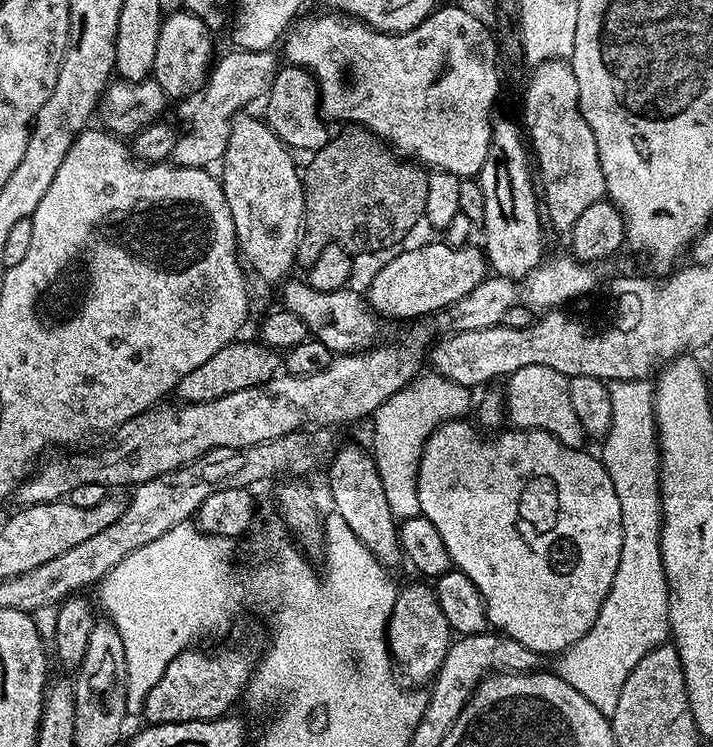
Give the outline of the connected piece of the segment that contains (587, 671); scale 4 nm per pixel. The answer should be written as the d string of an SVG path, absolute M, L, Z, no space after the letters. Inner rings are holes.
M617 380L609 387L608 392L610 408L616 408L616 412L613 414L616 424L610 424L607 435L602 440L602 443L607 446L608 452L598 452L598 455L608 456L608 460L604 463L604 469L606 474L610 474L610 482L614 482L614 491L618 494L618 506L622 506L622 558L618 562L618 574L614 574L610 594L606 598L606 602L602 602L602 610L598 610L598 618L594 618L594 626L590 626L590 630L586 630L586 634L582 638L578 638L578 642L574 642L574 646L570 646L565 652L559 653L557 660L560 661L554 665L554 668L566 683L574 686L574 690L578 690L582 694L582 698L592 702L598 710L602 710L604 716L610 718L614 714L614 709L618 707L618 697L622 694L622 686L626 686L626 678L630 678L630 670L634 670L634 666L638 666L638 662L642 662L642 658L646 658L646 654L650 650L654 650L659 644L665 643L669 639L670 629L668 627L668 583L660 553L660 446L656 430L654 388L648 380Z

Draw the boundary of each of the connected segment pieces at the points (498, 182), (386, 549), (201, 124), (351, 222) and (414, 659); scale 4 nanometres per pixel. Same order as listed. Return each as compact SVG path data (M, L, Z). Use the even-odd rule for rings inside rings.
M512 120L492 121L492 141L486 162L478 177L482 186L482 198L486 202L486 214L482 231L484 244L482 251L488 267L495 275L505 276L517 282L524 279L529 272L540 267L544 256L544 228L540 225L541 201L536 201L538 188L532 185L534 168L530 163L530 148L526 143L525 133Z
M348 444L345 448L340 448L331 453L330 459L327 461L328 468L328 492L332 495L332 504L335 515L342 518L342 522L346 522L346 526L350 526L350 530L354 530L354 534L362 542L362 546L366 546L366 550L370 550L370 554L374 554L374 558L379 564L384 565L385 569L393 570L399 564L402 564L402 553L400 550L400 533L398 531L397 517L393 516L390 510L390 502L386 502L386 490L382 490L382 478L378 474L378 466L376 460L367 447L359 448L356 444Z
M231 51L211 65L208 79L198 96L200 101L192 108L191 128L186 134L181 133L177 137L174 150L169 156L171 163L184 168L208 168L214 163L217 165L223 159L226 146L229 144L233 117L239 115L241 110L247 109L244 107L254 103L259 96L261 99L274 82L278 71L275 51Z
M359 126L345 127L345 132L340 132L331 137L328 145L321 148L319 152L311 157L312 160L302 172L304 182L304 226L300 237L300 245L296 248L296 264L301 269L307 270L309 266L318 258L318 254L322 254L322 250L327 244L337 244L346 249L347 252L359 254L359 252L380 252L383 248L395 249L400 239L415 226L419 220L422 220L424 211L426 210L426 190L428 189L428 172L425 171L419 163L409 162L407 159L401 158L389 145L385 144L379 136L375 136L369 128L361 128Z
M408 584L397 591L392 613L388 615L386 639L395 667L409 685L424 686L435 677L454 639L446 614L442 614L442 606L438 606L435 587Z

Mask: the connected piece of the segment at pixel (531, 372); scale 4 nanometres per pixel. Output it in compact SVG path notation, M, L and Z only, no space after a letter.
M522 366L522 370L513 372L506 380L507 419L513 420L517 429L550 434L567 448L584 448L586 433L570 402L568 381L569 377L550 370L550 366Z

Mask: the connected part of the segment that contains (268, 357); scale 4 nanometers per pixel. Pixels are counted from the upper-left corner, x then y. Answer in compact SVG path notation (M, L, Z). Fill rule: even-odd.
M263 342L240 343L226 345L222 350L218 350L218 354L214 354L214 358L202 362L202 366L198 366L195 370L190 370L190 374L186 374L186 378L178 382L174 393L175 399L185 404L210 402L214 398L222 398L238 390L257 388L260 384L268 383L281 371L282 356L277 349L270 348Z

